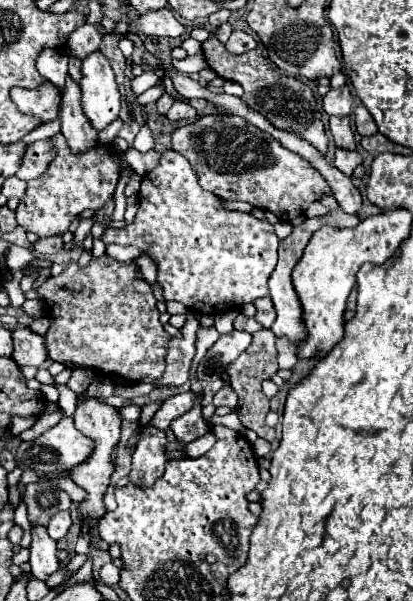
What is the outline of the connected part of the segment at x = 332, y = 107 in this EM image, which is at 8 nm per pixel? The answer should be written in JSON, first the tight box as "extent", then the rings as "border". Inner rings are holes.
{"extent":[324,85,352,117],"border":[[[348,85],[338,87],[338,89],[330,87],[330,91],[324,95],[324,111],[328,115],[338,115],[338,117],[350,115],[350,111],[352,111],[352,95],[350,95]]]}

